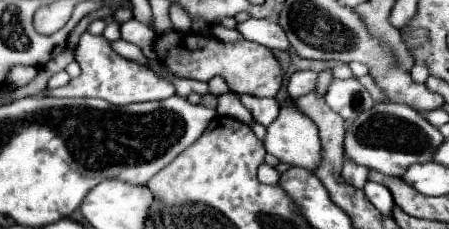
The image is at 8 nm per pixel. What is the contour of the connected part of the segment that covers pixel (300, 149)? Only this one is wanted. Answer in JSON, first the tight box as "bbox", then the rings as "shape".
{"bbox":[264,105,320,171],"shape":[[[282,105],[278,117],[266,129],[264,147],[282,163],[314,171],[320,163],[318,127],[294,105]]]}

